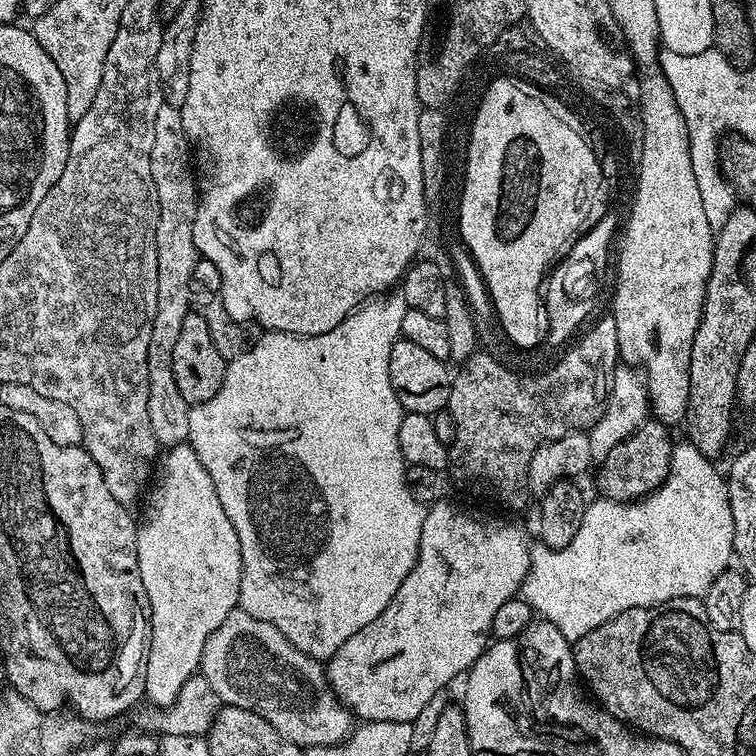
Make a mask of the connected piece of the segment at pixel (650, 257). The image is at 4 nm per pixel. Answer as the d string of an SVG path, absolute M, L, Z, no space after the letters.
M659 76L646 86L644 97L641 102L644 103L644 114L646 124L649 126L649 132L646 136L645 159L641 164L639 180L634 185L636 191L636 201L632 204L632 213L628 216L628 229L623 229L624 245L620 248L618 255L618 279L616 289L612 299L612 317L618 330L618 346L620 347L620 360L628 366L639 366L642 369L642 375L648 386L648 403L650 412L655 419L658 419L669 426L675 426L676 423L683 421L688 414L688 399L690 398L690 350L694 346L694 334L700 325L702 318L702 306L706 298L708 289L708 279L712 269L712 255L714 254L714 229L710 222L706 222L706 210L702 206L702 194L698 194L698 181L694 179L694 166L690 166L690 142L688 141L688 131L686 122L678 122L678 114L675 108L670 107L670 98L668 96L668 87L666 87L666 78Z

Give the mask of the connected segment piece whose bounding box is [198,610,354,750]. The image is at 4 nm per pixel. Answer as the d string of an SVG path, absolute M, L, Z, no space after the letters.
M239 610L232 612L222 626L206 638L198 672L206 678L206 682L210 682L210 686L214 686L221 702L250 710L258 714L258 718L266 718L266 722L270 722L284 740L299 744L301 749L343 744L352 734L354 717L332 692L325 665L302 654L302 650L289 642L282 630L270 626L270 622L262 622Z

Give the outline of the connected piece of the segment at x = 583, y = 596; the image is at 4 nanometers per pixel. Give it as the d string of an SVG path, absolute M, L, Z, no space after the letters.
M677 443L672 449L668 476L655 492L630 504L596 498L585 507L582 526L570 546L547 548L542 543L533 543L532 566L520 585L519 595L537 617L558 626L564 637L573 642L631 608L649 608L687 596L703 597L710 582L729 571L728 563L734 560L734 514L730 514L728 482L725 473L716 467L693 444Z

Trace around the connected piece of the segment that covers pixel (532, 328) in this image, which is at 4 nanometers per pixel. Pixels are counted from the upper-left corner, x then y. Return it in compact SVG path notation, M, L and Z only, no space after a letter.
M495 84L492 92L479 97L479 103L472 118L464 183L458 196L458 203L460 202L460 235L458 236L471 252L484 277L489 298L495 308L495 319L499 321L502 330L509 335L511 342L516 343L521 350L539 349L545 339L546 315L545 305L542 303L542 289L545 287L546 277L564 260L578 237L591 230L592 220L596 220L596 216L604 216L600 213L600 176L596 176L596 164L592 164L592 156L588 156L589 150L587 140L582 139L575 128L571 129L561 124L561 117L550 114L548 106L539 103L532 93L527 92L522 86Z

